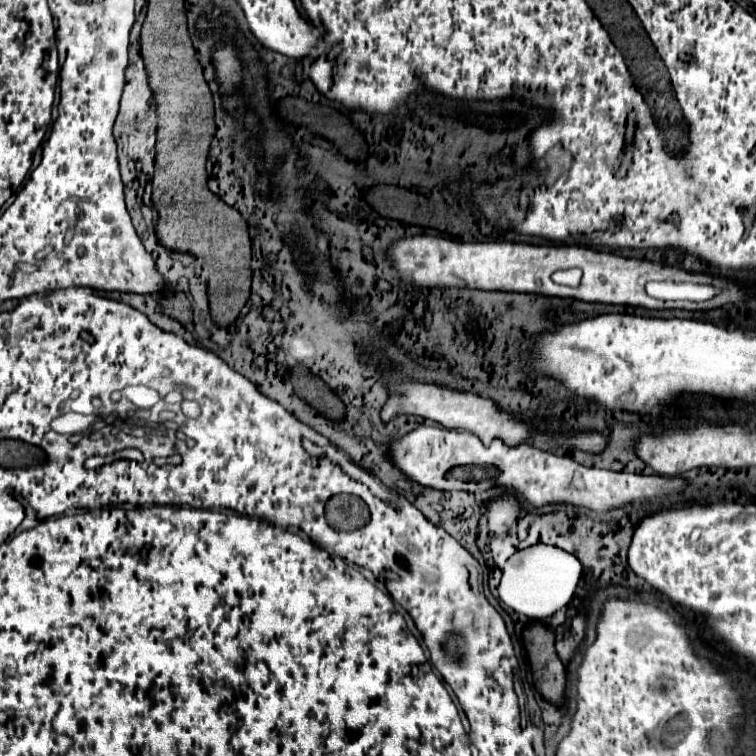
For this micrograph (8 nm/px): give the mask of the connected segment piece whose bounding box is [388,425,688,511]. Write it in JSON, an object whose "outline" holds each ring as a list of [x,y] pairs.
{"outline":[[[420,425],[412,429],[410,433],[398,437],[394,443],[390,443],[388,457],[394,463],[394,467],[400,469],[404,477],[410,481],[430,487],[430,489],[472,489],[482,491],[482,483],[464,483],[458,479],[448,479],[448,469],[456,465],[492,465],[498,469],[498,487],[508,487],[520,495],[532,505],[542,507],[548,503],[574,503],[584,505],[594,511],[608,511],[612,507],[630,503],[630,501],[644,501],[656,495],[670,495],[680,493],[686,489],[684,479],[664,479],[658,475],[634,475],[634,473],[616,473],[606,469],[590,469],[580,463],[576,463],[572,457],[562,457],[550,451],[542,451],[532,445],[518,445],[508,447],[500,439],[494,439],[490,445],[482,445],[482,441],[474,433],[466,431],[448,431],[444,427],[436,425]]]}

